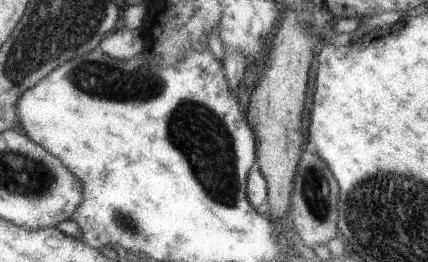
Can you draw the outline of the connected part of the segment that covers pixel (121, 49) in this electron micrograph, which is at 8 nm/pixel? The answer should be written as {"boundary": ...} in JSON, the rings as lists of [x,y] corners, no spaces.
{"boundary":[[[141,28],[120,30],[106,35],[98,44],[97,48],[106,56],[119,61],[129,61],[132,57],[138,57],[143,52],[144,42],[140,37]]]}

